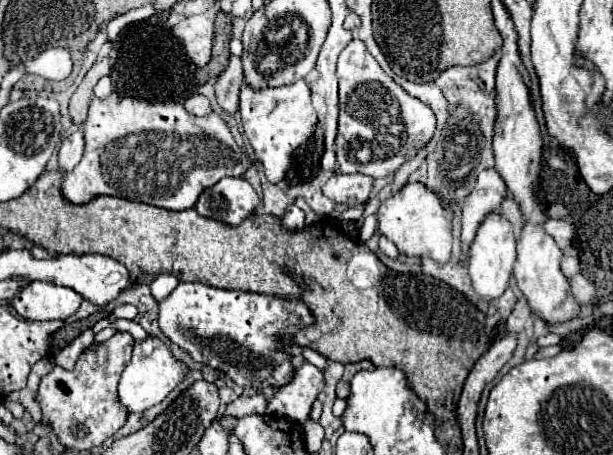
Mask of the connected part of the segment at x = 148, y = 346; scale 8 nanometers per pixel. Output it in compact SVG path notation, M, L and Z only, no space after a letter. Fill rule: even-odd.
M148 337L144 343L134 345L134 353L130 363L126 365L120 381L118 381L118 399L120 403L130 411L146 411L160 403L186 375L186 365L176 361L170 353L170 349L156 337Z

